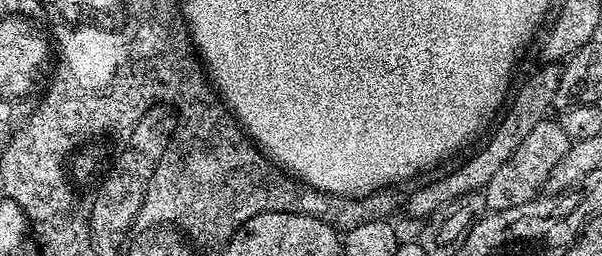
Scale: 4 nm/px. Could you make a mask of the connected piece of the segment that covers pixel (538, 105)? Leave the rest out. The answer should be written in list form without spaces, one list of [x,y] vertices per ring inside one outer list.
[[[541,64],[538,67],[538,70],[518,90],[516,87],[512,91],[507,102],[507,109],[504,111],[505,119],[494,128],[489,143],[474,158],[467,159],[458,170],[443,175],[438,182],[433,182],[430,186],[421,186],[417,191],[414,189],[410,193],[407,210],[410,210],[417,220],[428,218],[440,206],[446,206],[448,202],[459,196],[484,191],[491,176],[495,176],[495,172],[499,172],[499,168],[503,168],[503,164],[507,164],[507,160],[511,160],[511,152],[515,152],[515,148],[519,148],[519,144],[523,144],[527,132],[531,132],[531,128],[535,128],[535,124],[546,121],[548,114],[545,113],[556,100],[562,67],[557,64]]]

